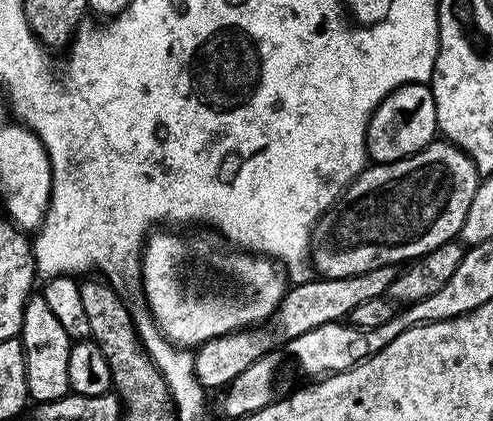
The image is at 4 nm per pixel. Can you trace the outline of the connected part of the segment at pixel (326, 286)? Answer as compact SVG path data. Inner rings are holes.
M380 266L371 272L363 272L350 278L317 276L314 277L314 282L301 282L295 287L292 285L267 324L250 326L248 330L236 330L234 334L212 338L196 347L193 359L199 384L204 386L206 391L220 391L235 381L243 372L243 368L251 368L251 364L255 364L255 360L259 360L264 354L274 353L278 349L276 346L304 339L305 334L311 332L311 328L348 319L353 310L359 308L359 304L382 297L395 280L397 271L397 266Z

